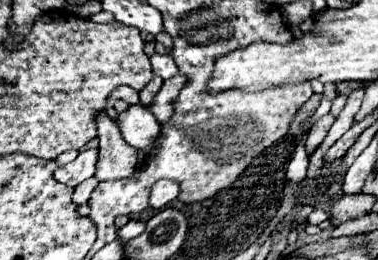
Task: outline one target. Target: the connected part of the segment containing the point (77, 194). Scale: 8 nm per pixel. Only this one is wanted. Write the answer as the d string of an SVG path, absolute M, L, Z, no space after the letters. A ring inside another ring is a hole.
M95 177L79 183L79 185L75 187L75 191L73 191L73 203L77 203L77 205L79 205L79 203L87 203L87 201L89 201L89 195L91 195L91 191L93 191L95 187L97 187Z

